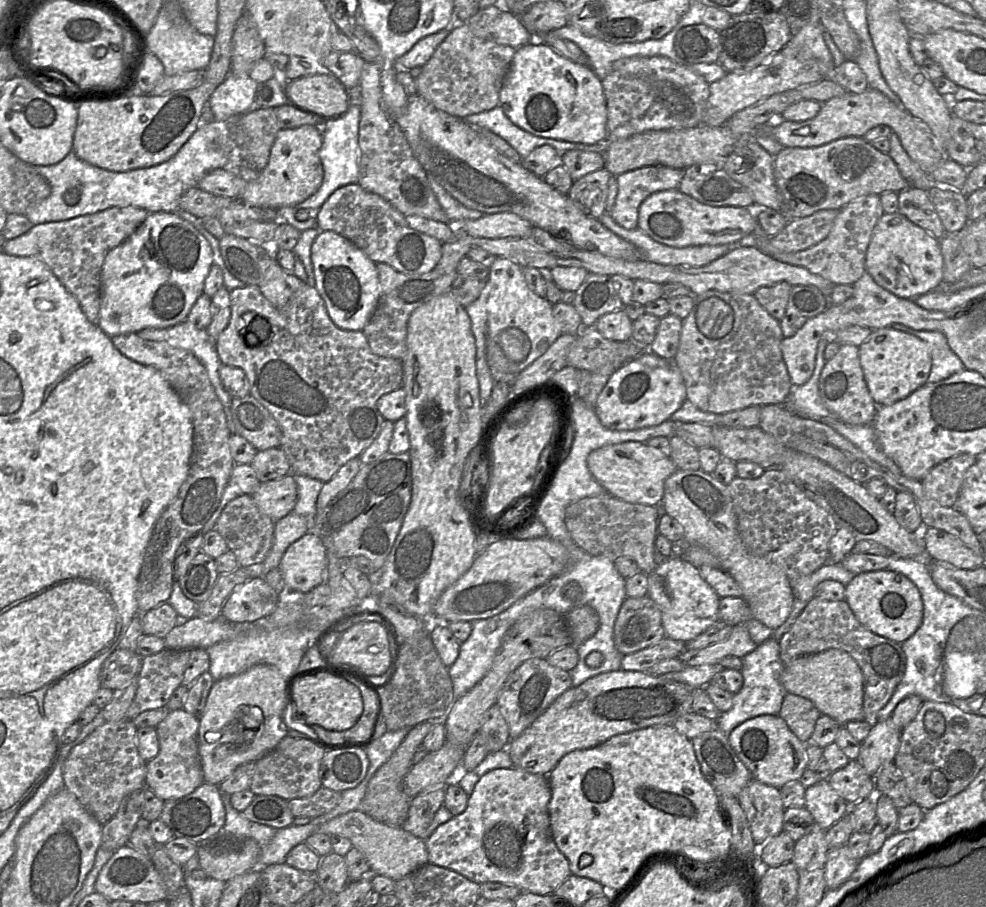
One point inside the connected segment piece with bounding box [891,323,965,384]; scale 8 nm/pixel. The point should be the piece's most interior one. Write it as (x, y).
(945, 363)

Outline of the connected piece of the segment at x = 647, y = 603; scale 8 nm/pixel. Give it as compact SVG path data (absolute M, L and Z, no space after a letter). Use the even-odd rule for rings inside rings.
M648 596L626 598L614 624L616 649L627 655L654 646L665 638L661 611Z

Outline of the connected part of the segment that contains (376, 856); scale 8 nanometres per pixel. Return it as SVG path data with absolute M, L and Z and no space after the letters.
M360 810L350 811L325 822L316 833L340 835L348 838L353 847L365 856L371 875L382 875L398 881L429 863L425 840L414 836L401 826L391 826L376 821Z

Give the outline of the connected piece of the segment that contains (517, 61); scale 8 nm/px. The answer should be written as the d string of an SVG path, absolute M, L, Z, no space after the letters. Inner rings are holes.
M546 43L516 48L499 94L499 105L520 128L557 140L607 143L607 108L601 80L588 67L564 57Z

